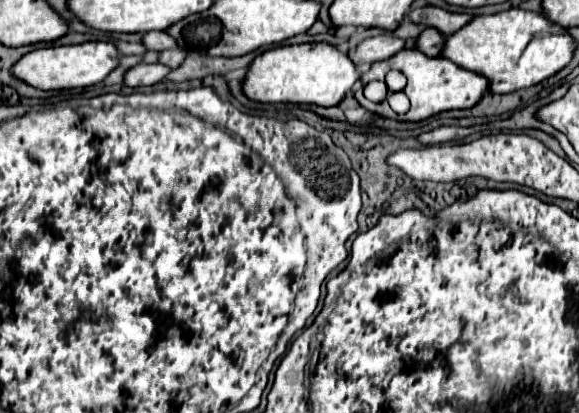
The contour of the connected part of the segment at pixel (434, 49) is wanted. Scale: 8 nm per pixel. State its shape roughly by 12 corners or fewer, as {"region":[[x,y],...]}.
{"region":[[424,29],[416,41],[428,57],[440,55],[444,37],[436,29]]}

